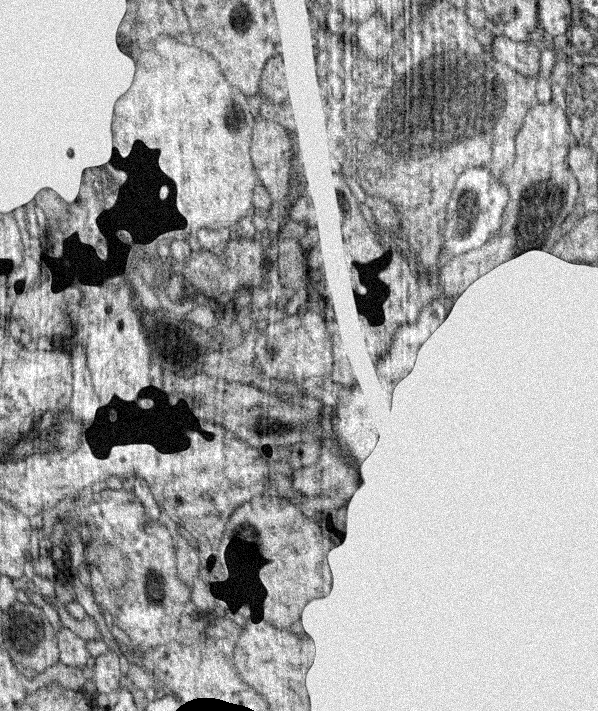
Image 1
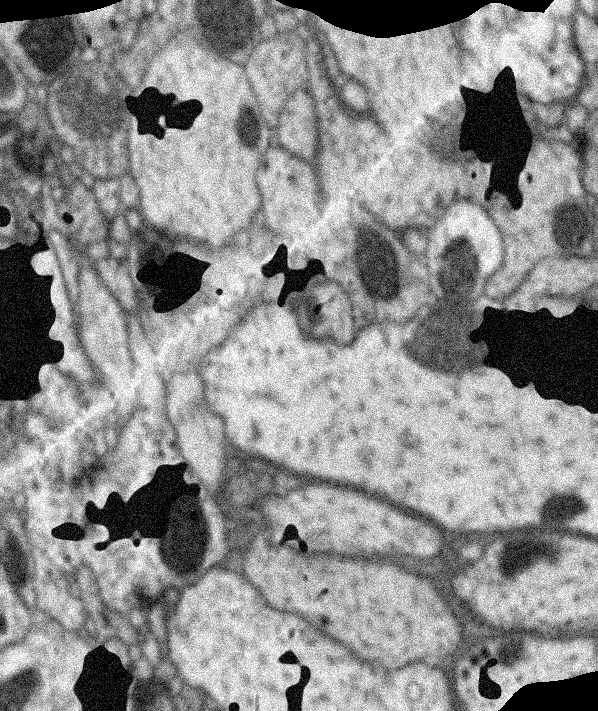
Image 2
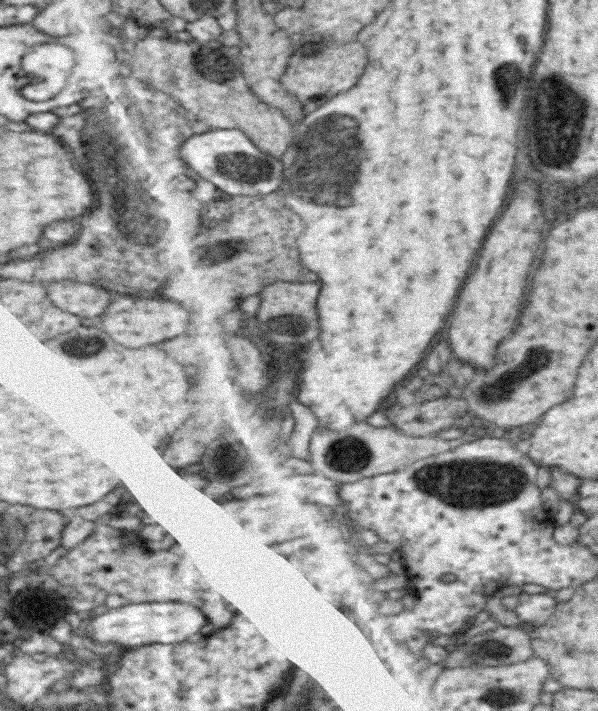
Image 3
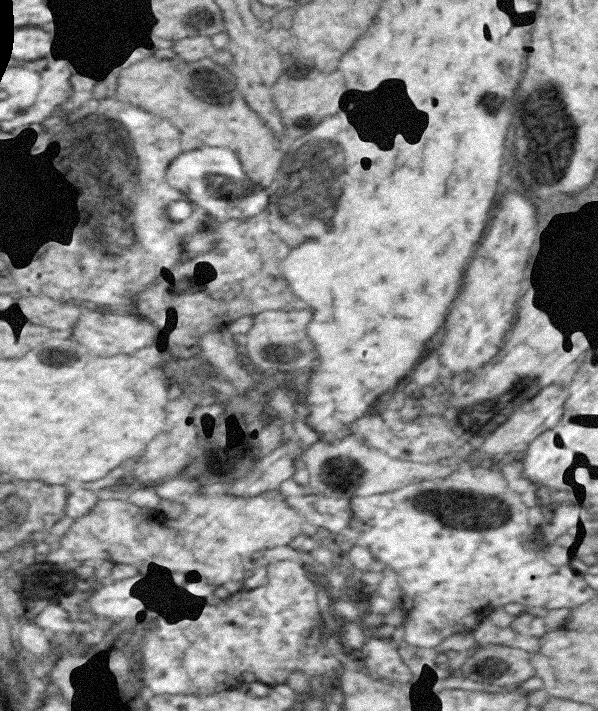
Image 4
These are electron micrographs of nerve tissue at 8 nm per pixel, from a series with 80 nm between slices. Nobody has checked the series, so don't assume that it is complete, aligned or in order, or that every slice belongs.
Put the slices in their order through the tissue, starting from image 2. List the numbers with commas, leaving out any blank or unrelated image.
2, 3, 4, 1

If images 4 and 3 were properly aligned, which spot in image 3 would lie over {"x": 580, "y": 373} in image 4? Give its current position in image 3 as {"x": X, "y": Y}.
{"x": 593, "y": 347}

